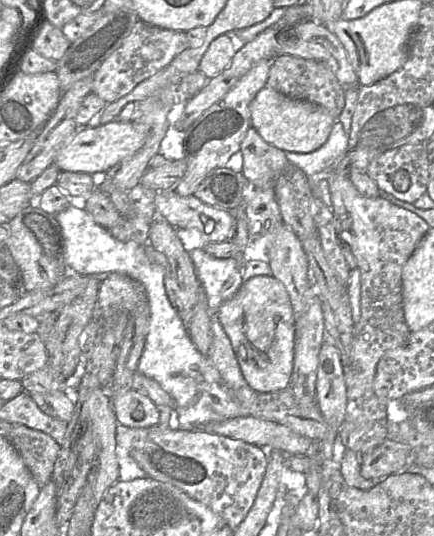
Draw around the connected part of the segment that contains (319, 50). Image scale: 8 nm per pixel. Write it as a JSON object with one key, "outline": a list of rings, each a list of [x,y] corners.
{"outline":[[[315,19],[298,22],[289,29],[282,30],[277,36],[277,55],[290,54],[304,59],[313,59],[325,63],[334,73],[344,90],[359,87],[358,76],[352,67],[348,55],[339,39],[326,26]]]}

